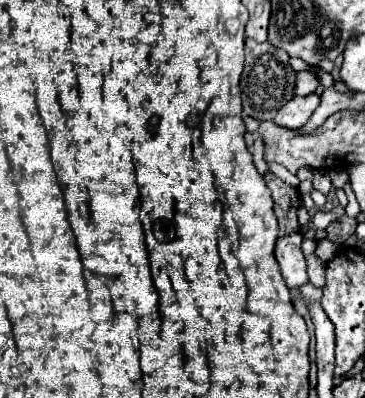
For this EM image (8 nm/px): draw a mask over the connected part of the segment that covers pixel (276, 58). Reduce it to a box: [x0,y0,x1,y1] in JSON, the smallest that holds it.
[240,38,296,120]

